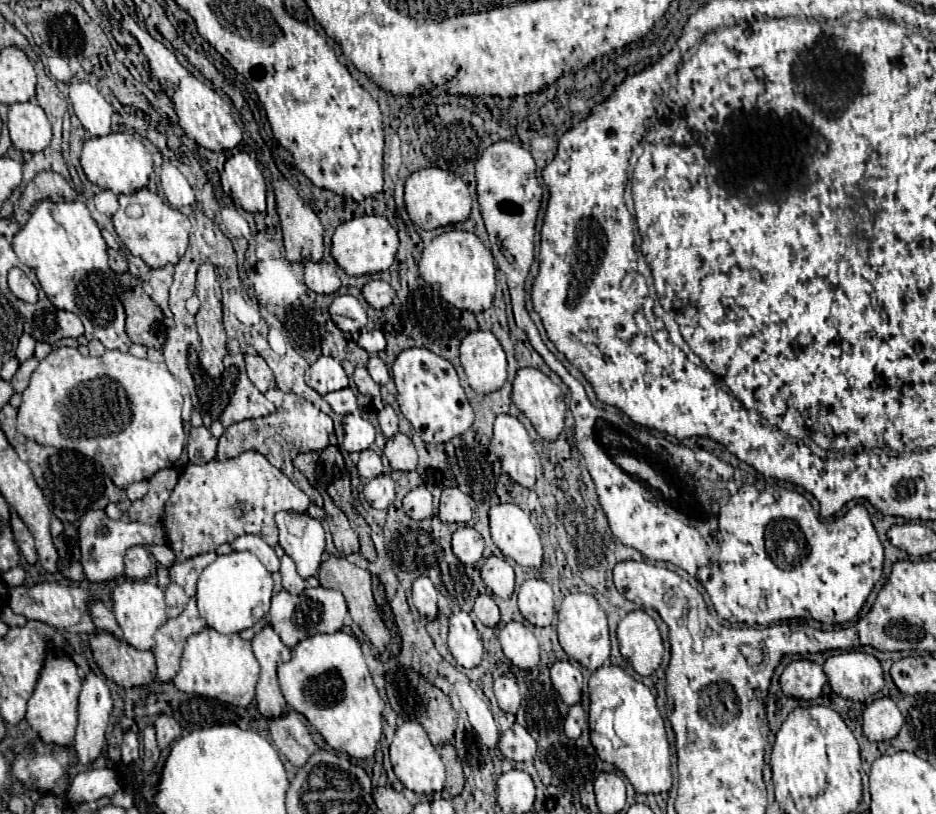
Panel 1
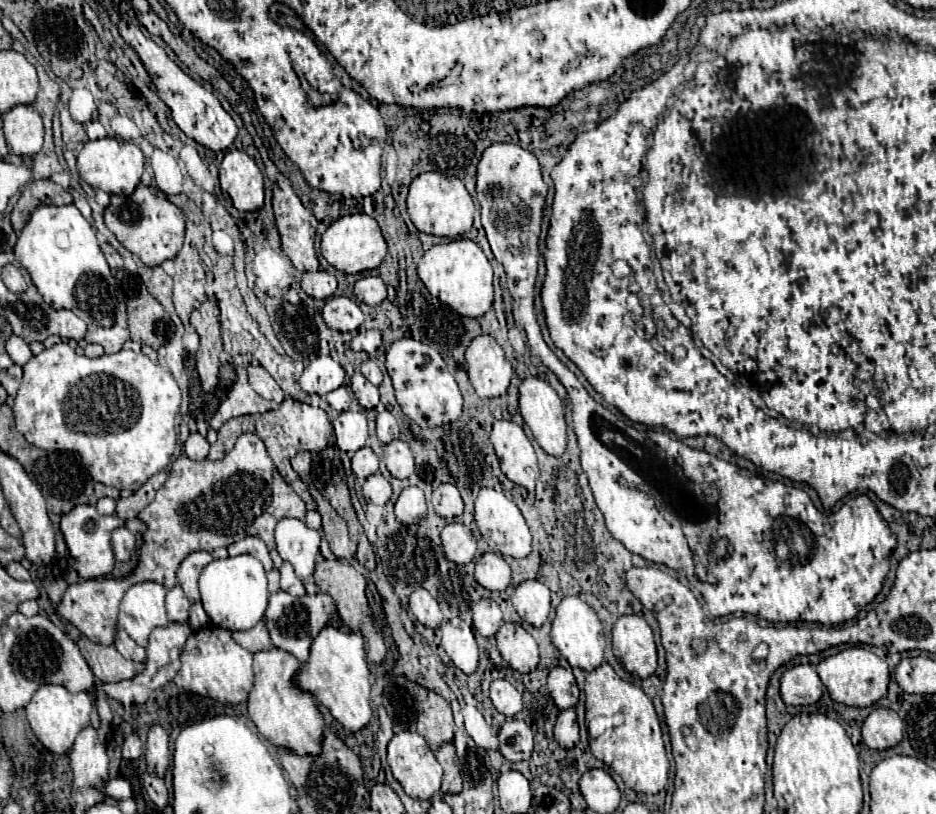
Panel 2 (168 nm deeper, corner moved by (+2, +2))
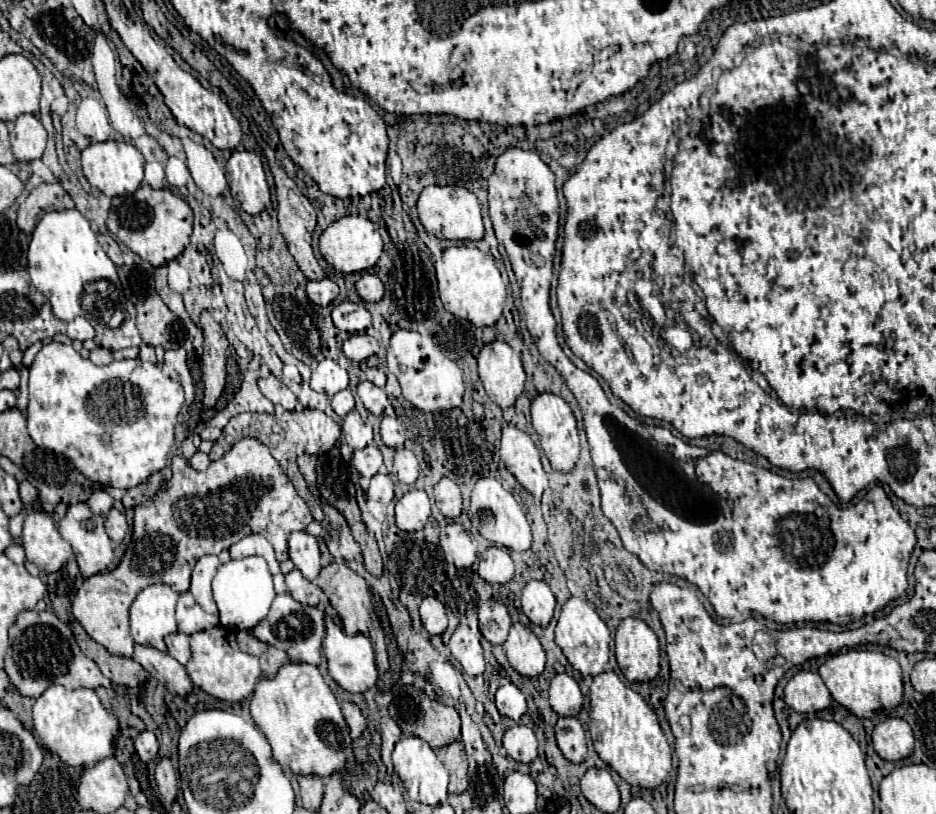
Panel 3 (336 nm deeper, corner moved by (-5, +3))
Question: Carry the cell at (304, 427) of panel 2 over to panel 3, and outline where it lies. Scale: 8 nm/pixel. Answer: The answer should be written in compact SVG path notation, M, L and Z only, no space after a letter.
M300 408L300 410L284 411L278 418L274 414L252 414L252 412L244 412L244 414L238 414L236 418L230 418L228 426L222 430L222 436L214 442L212 450L210 450L210 460L218 460L222 458L238 440L242 438L256 438L260 440L264 446L270 446L274 450L274 458L278 460L278 464L282 466L282 470L288 474L290 482L294 484L296 492L306 500L312 516L316 522L322 522L324 514L320 510L320 504L314 500L314 496L310 494L300 470L296 463L296 448L300 452L312 455L318 455L319 452L329 452L330 448L338 442L342 430L340 430L340 424L334 422L330 416L326 416L324 412L320 410L308 410L308 408Z

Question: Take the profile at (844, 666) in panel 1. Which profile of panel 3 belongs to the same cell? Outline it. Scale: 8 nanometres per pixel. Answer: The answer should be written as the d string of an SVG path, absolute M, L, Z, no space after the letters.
M850 650L846 654L830 656L820 666L818 674L828 686L832 698L856 718L874 718L880 710L892 710L902 702L904 686L900 664L882 652Z

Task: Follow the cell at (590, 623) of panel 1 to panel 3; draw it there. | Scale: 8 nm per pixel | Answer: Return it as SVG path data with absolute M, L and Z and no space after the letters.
M572 596L560 612L558 624L556 624L556 644L562 648L564 656L568 658L568 662L572 664L574 670L582 672L582 674L602 674L610 656L610 630L604 624L604 620L598 616L598 612L592 608L590 602Z

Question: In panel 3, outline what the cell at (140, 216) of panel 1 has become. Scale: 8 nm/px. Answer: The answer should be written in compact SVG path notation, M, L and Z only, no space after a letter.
M142 182L142 186L134 194L112 198L112 208L106 224L108 230L142 260L150 262L152 266L164 266L180 256L182 250L188 246L192 220L192 208L184 198L172 194L170 190L154 190L146 182Z

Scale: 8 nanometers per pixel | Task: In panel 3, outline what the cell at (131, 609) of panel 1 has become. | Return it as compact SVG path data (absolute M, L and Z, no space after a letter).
M166 584L144 588L130 608L130 630L134 642L166 652L164 638L178 632L174 618L176 602L178 594Z

